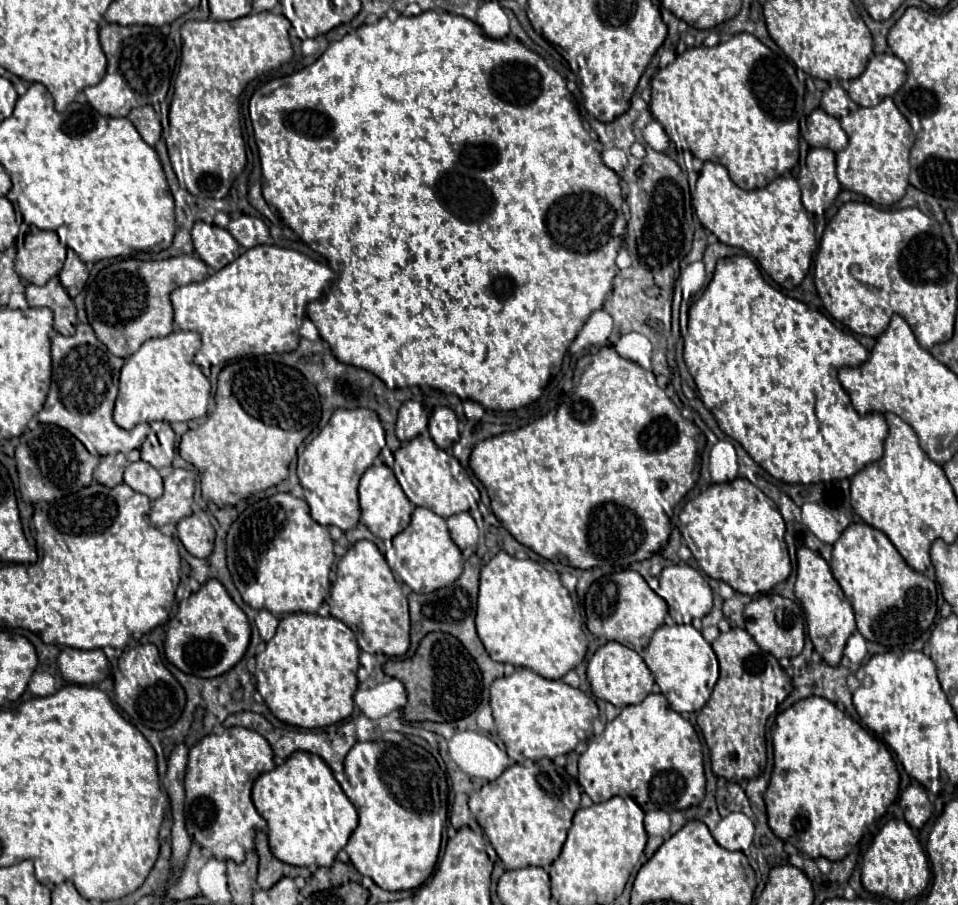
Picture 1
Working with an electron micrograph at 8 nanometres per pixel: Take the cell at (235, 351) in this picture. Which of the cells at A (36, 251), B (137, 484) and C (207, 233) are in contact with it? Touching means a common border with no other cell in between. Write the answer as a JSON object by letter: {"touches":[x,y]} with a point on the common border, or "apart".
{"A":"apart","B":"apart","C":{"touches":[229,263]}}

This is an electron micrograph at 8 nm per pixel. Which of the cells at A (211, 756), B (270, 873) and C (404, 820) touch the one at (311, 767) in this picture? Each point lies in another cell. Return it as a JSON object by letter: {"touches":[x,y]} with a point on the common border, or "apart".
{"A":{"touches":[253,800]},"B":{"touches":[280,859]},"C":{"touches":[357,817]}}

